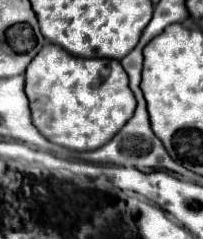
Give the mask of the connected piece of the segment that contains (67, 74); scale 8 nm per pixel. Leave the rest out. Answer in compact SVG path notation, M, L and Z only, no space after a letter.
M47 43L25 71L25 93L31 101L33 125L55 145L89 151L105 145L133 115L135 95L117 59L75 57Z

